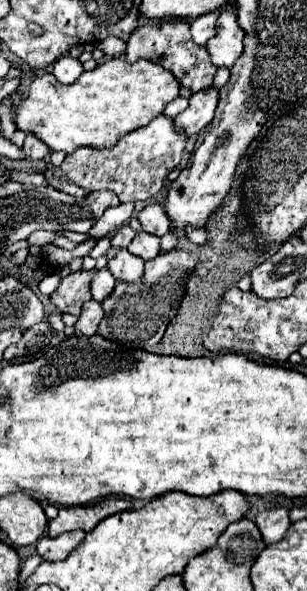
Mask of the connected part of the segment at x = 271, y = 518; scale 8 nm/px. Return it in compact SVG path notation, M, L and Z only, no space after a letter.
M275 508L275 510L265 510L261 512L257 518L255 518L263 538L265 538L265 544L275 544L279 542L287 528L291 526L291 520L289 520L289 510L287 508Z

